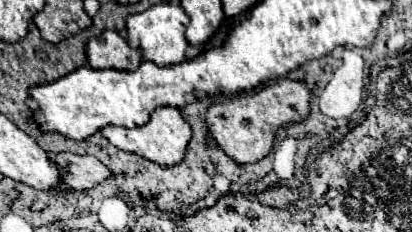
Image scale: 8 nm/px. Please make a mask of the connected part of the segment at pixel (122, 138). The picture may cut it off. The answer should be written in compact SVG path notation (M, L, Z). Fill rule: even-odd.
M159 107L159 109L155 109L149 123L145 123L141 127L125 129L125 127L109 125L101 133L115 147L119 147L127 153L133 153L137 157L149 159L149 161L153 161L161 167L173 167L173 165L181 163L185 159L185 149L187 149L187 143L191 139L191 127L189 127L187 121L183 121L177 107Z

